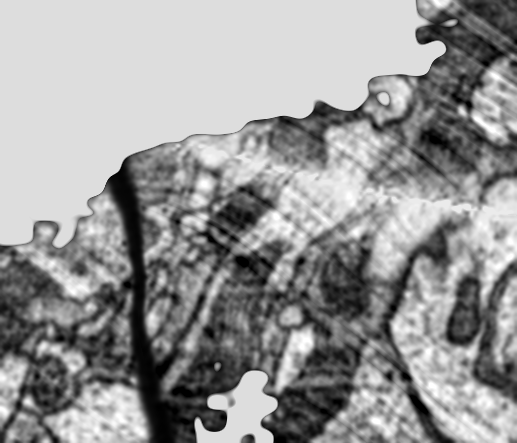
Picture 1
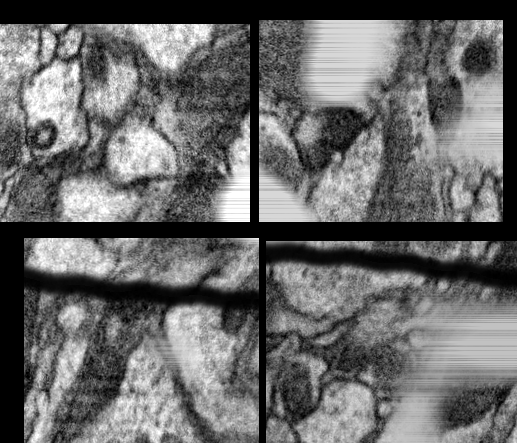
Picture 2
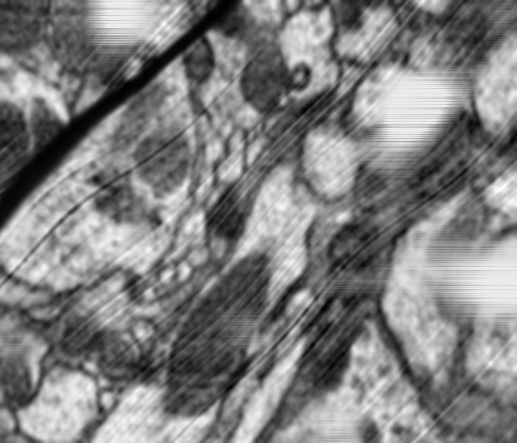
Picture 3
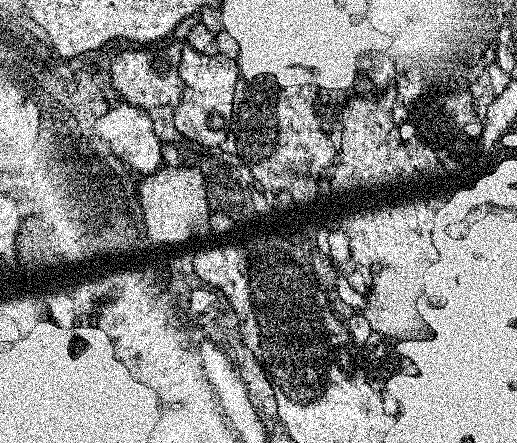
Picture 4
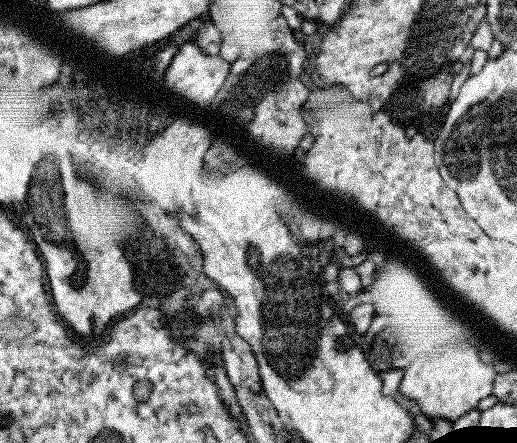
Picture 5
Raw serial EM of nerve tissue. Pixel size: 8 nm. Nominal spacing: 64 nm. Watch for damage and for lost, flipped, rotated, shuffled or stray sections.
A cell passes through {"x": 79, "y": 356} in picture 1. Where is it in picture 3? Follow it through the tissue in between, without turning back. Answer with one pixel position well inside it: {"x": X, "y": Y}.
{"x": 18, "y": 374}

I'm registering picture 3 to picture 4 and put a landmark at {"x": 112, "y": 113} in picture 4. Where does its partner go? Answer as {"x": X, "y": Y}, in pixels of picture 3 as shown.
{"x": 398, "y": 73}

